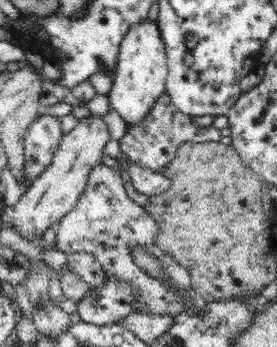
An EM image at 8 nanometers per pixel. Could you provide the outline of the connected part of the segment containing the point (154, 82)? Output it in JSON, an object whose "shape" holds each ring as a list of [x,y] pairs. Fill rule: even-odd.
{"shape":[[[144,18],[126,32],[118,48],[117,68],[118,71],[112,75],[113,84],[108,95],[111,108],[123,118],[126,126],[136,127],[151,112],[156,100],[165,92],[169,71],[165,44],[161,39],[157,22],[151,18]]]}

